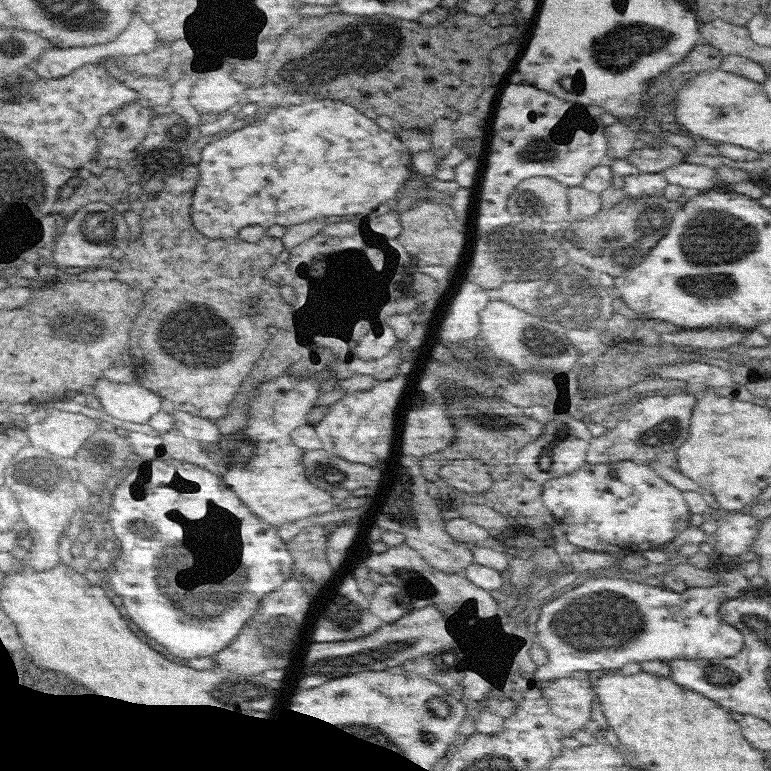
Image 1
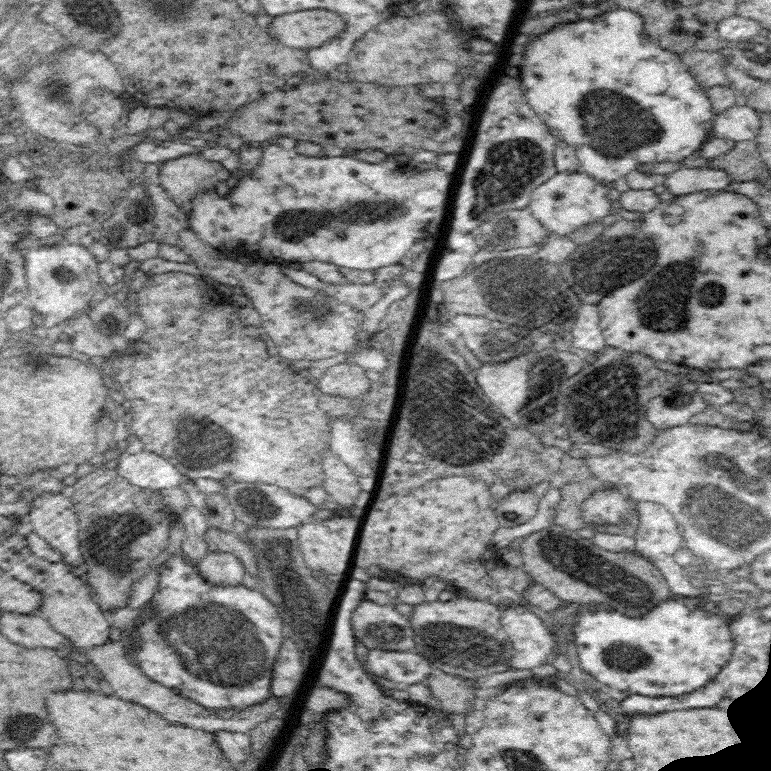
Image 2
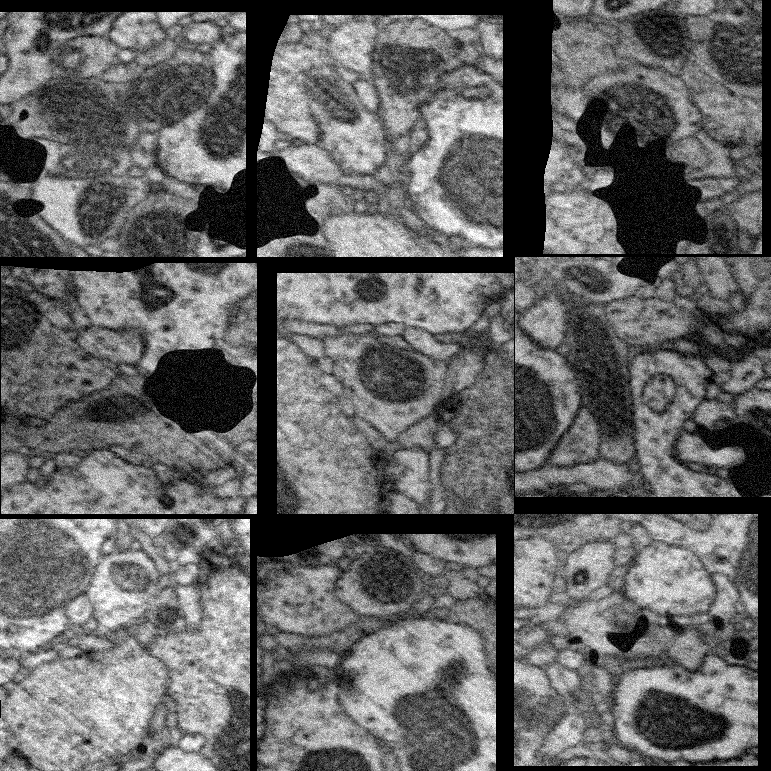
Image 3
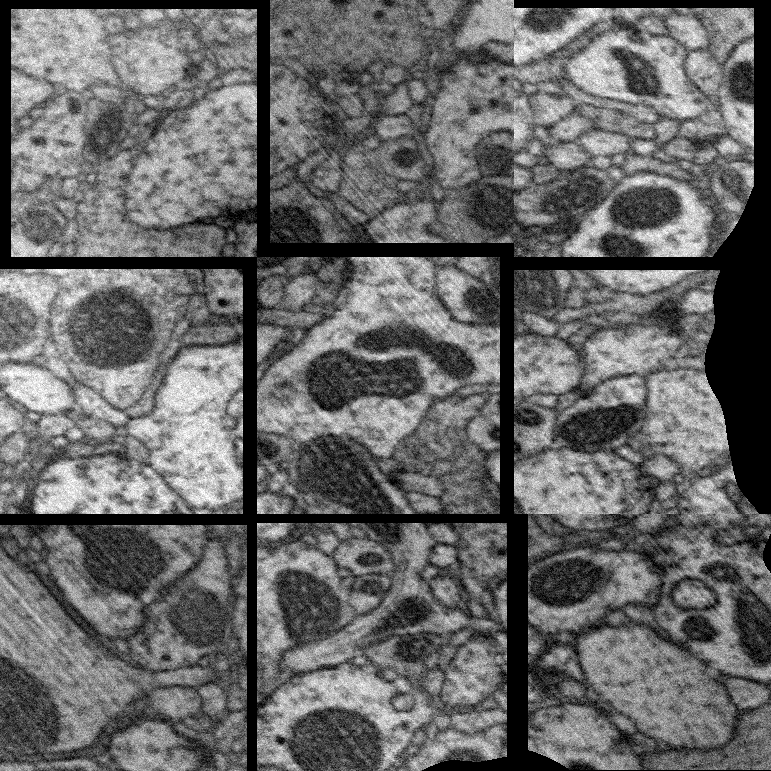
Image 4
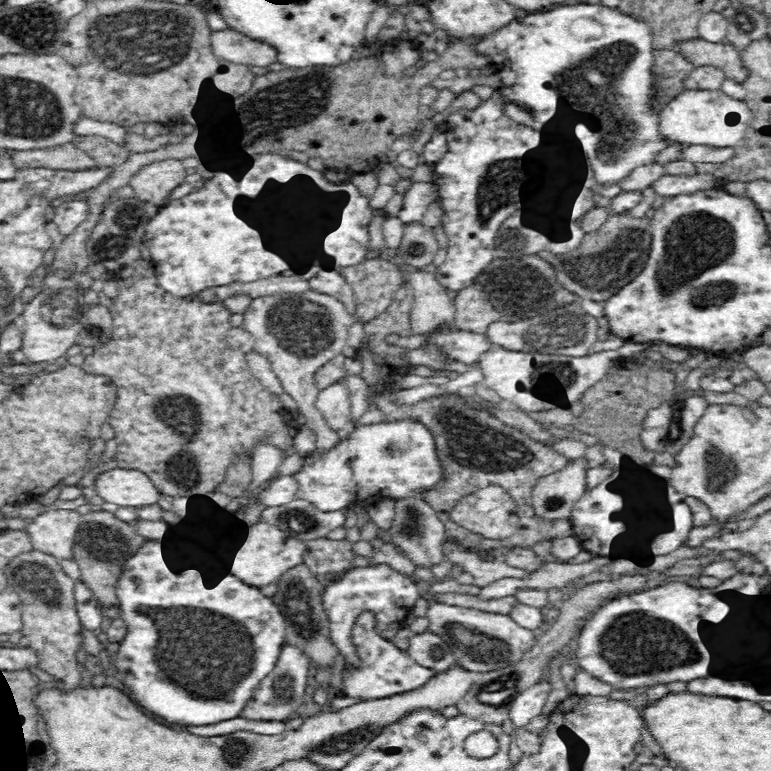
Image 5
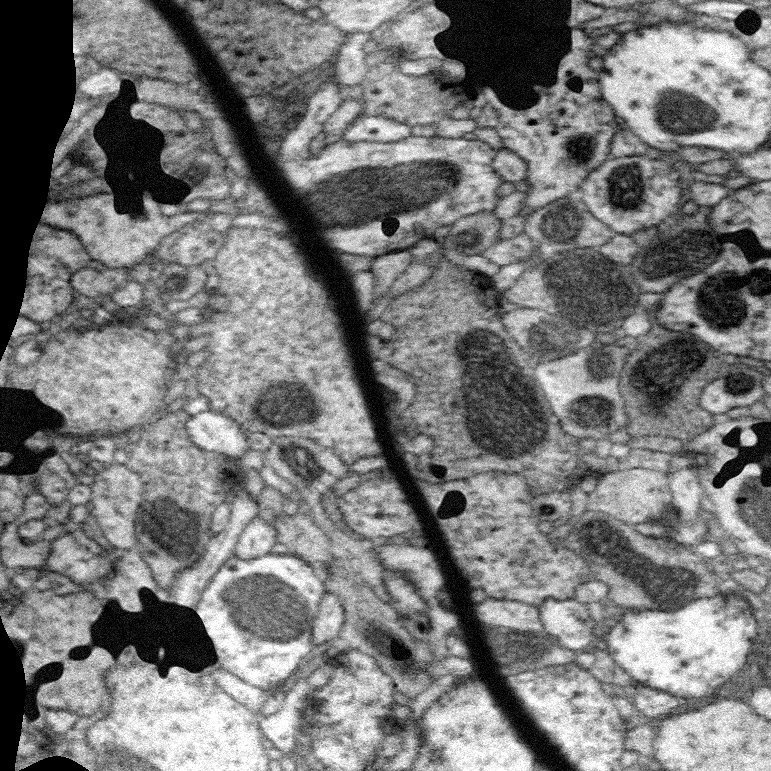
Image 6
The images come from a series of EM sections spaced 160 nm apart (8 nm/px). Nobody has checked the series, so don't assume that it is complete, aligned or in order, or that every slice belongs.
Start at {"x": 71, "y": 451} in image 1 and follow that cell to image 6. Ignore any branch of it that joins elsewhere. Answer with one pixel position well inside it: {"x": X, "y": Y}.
{"x": 117, "y": 495}

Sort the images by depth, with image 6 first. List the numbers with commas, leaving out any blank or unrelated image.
6, 2, 3, 5, 1, 4

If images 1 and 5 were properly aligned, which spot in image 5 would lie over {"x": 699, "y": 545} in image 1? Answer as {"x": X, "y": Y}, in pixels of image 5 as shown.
{"x": 720, "y": 550}

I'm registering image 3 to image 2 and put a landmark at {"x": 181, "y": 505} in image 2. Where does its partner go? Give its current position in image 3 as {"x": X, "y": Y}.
{"x": 480, "y": 50}

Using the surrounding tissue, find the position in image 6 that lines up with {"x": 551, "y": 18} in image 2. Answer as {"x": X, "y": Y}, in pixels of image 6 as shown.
{"x": 629, "y": 9}

